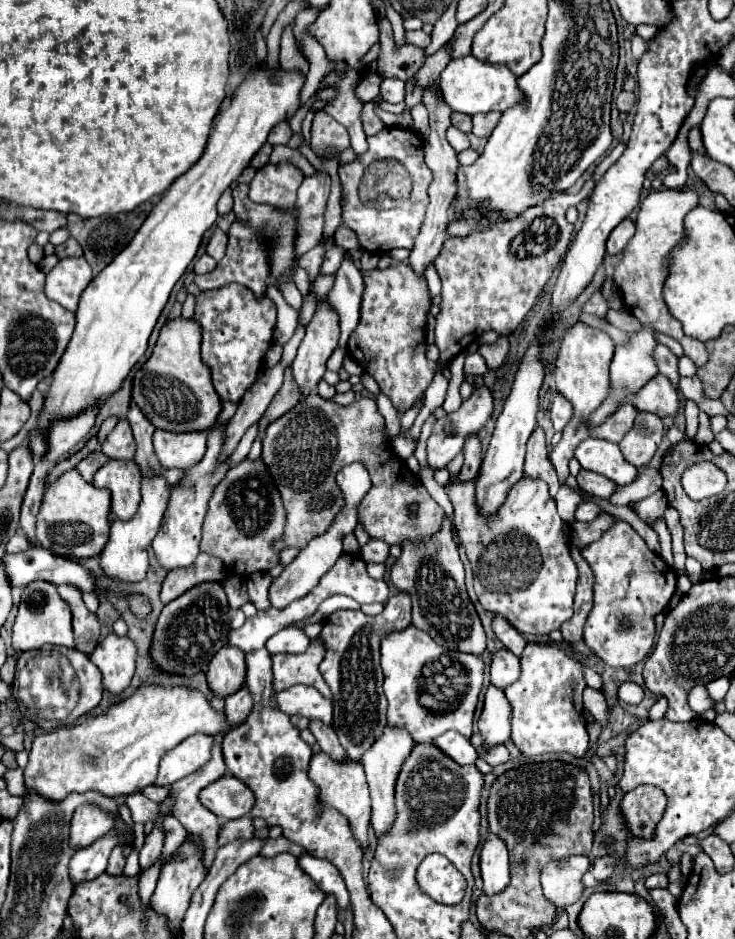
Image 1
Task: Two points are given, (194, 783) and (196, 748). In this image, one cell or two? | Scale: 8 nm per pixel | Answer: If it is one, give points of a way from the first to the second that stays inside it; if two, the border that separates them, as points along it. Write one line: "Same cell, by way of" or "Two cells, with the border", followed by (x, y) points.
Two cells, with the border (189, 775), (196, 773), (199, 769), (202, 769), (205, 765), (209, 764), (209, 761), (212, 757), (212, 748), (214, 747), (214, 736)

